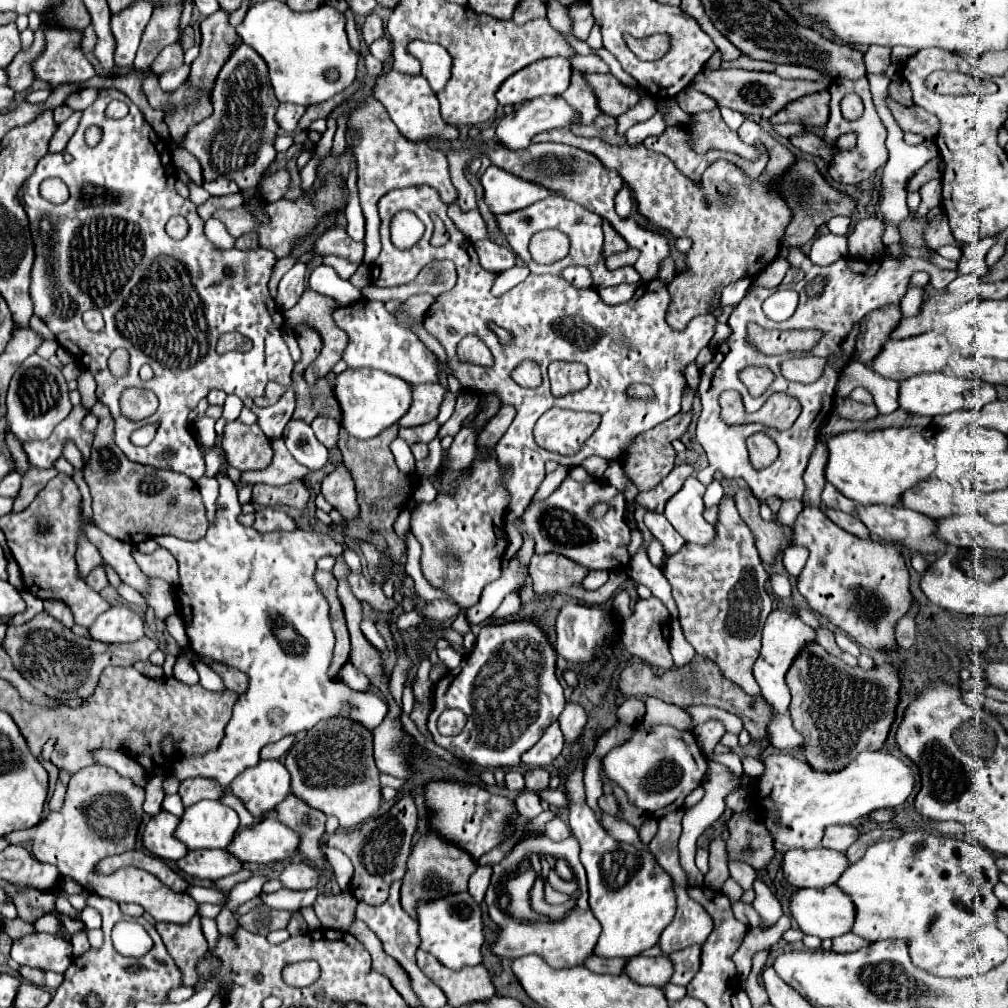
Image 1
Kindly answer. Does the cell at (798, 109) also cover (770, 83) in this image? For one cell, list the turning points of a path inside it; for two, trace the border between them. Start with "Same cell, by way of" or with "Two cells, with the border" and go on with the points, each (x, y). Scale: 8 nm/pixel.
Two cells, with the border (775, 114), (786, 107), (787, 104), (793, 102), (793, 100), (798, 100), (801, 96), (811, 94)

